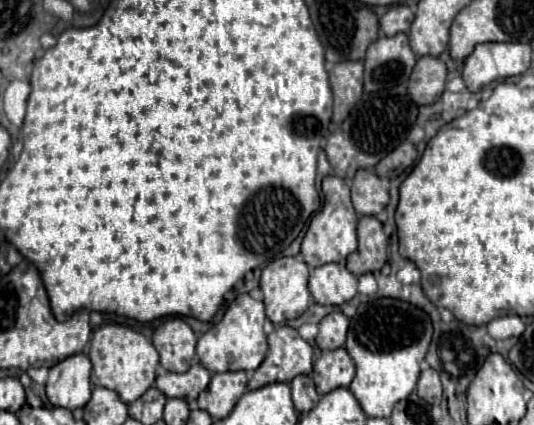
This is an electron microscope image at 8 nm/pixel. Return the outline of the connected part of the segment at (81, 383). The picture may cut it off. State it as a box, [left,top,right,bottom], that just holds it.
[46,353,92,409]

